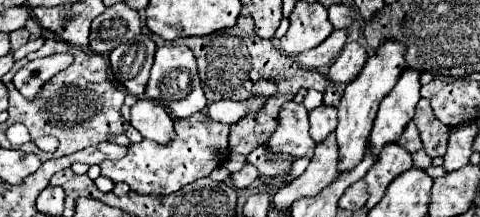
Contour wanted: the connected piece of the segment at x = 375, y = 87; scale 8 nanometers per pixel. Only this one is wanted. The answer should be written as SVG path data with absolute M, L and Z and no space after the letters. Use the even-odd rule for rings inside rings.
M385 41L383 47L379 47L377 55L367 59L359 77L345 87L345 93L339 105L339 125L335 129L337 147L339 147L339 163L337 163L339 173L351 171L355 165L363 161L365 147L369 143L369 133L379 109L379 101L395 87L401 71L403 71L403 47L399 47L399 43Z

